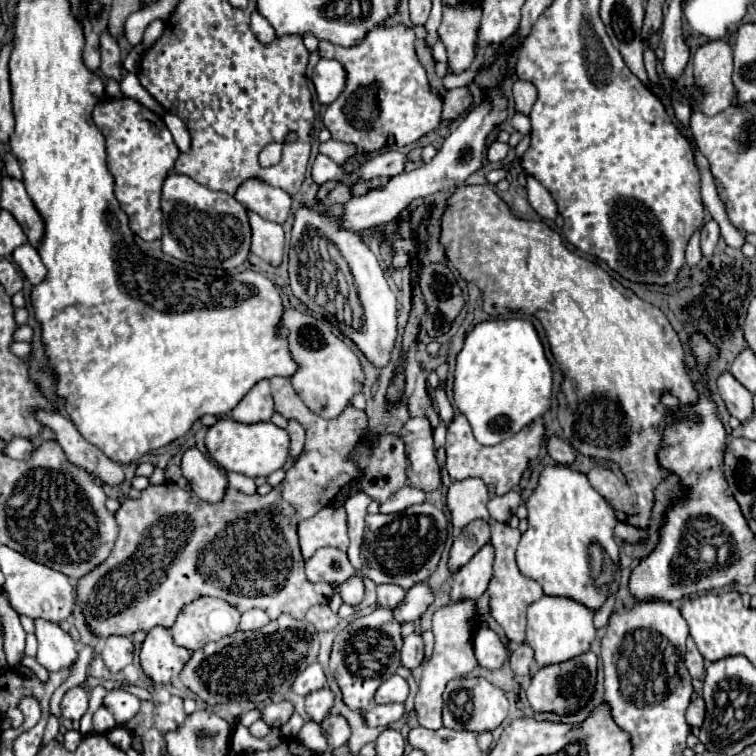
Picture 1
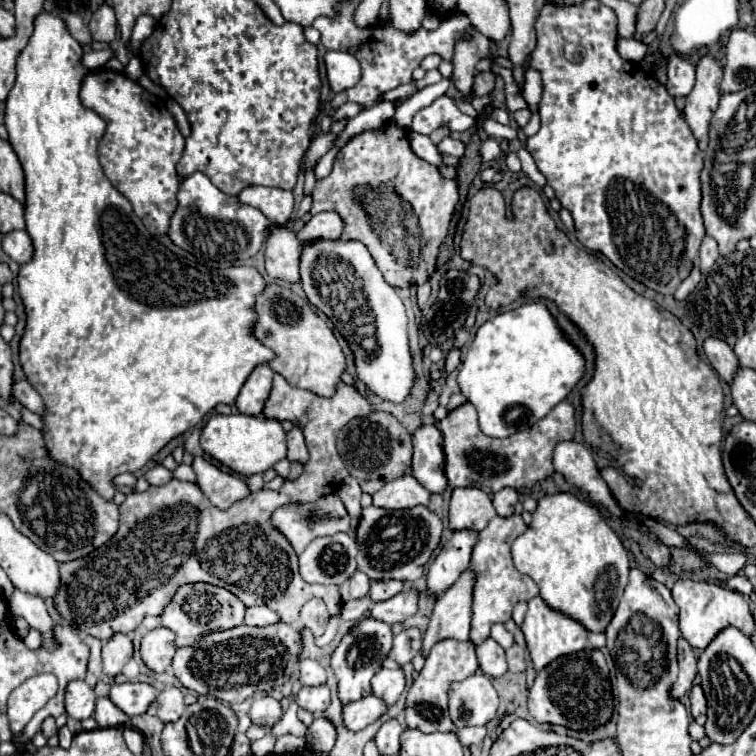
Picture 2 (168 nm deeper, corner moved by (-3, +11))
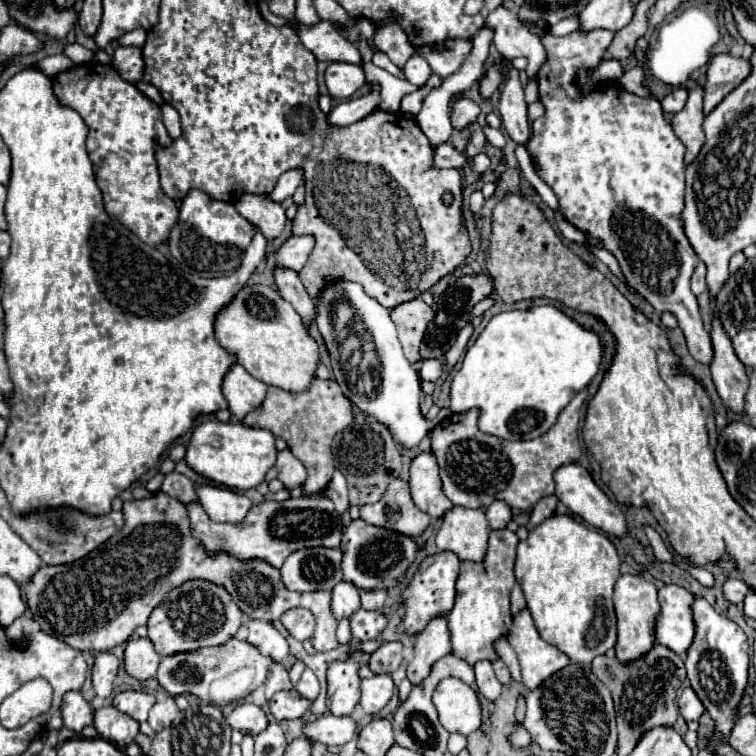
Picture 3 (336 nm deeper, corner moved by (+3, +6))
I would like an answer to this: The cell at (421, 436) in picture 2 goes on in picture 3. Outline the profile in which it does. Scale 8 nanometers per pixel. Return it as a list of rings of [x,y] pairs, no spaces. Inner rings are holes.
[[[419,454],[411,462],[411,478],[409,478],[411,498],[421,512],[427,512],[433,520],[445,516],[453,508],[449,498],[441,490],[441,478],[437,460],[433,454]]]

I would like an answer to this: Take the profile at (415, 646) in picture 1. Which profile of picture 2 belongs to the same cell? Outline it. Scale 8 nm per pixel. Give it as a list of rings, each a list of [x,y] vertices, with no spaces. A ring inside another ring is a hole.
[[[409,627],[405,631],[401,631],[399,635],[395,635],[395,645],[393,645],[393,655],[397,659],[399,665],[413,661],[413,657],[419,653],[421,649],[421,631],[415,627]]]

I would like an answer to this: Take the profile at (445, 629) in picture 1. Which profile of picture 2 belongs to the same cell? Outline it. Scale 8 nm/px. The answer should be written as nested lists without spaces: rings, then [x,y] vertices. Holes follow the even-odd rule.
[[[443,639],[443,641],[435,643],[427,655],[427,661],[425,661],[419,677],[413,681],[413,685],[407,693],[407,703],[405,703],[407,727],[419,729],[423,733],[457,729],[447,711],[447,691],[453,681],[463,681],[469,675],[473,675],[477,669],[479,669],[479,663],[477,663],[475,647],[471,641]]]

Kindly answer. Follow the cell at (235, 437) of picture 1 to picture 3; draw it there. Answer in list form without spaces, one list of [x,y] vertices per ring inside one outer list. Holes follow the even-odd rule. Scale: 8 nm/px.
[[[207,420],[199,424],[191,434],[191,442],[185,454],[185,462],[193,472],[221,486],[237,490],[249,490],[259,486],[265,480],[267,470],[275,466],[275,458],[275,436],[269,430],[249,428],[245,424],[233,422],[223,424],[219,420]]]

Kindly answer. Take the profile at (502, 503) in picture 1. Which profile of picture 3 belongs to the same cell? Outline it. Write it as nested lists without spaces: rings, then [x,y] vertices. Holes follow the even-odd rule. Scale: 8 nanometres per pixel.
[[[497,500],[497,502],[493,502],[491,506],[485,508],[485,516],[487,516],[489,528],[499,530],[499,528],[505,528],[511,522],[511,508],[505,502]]]

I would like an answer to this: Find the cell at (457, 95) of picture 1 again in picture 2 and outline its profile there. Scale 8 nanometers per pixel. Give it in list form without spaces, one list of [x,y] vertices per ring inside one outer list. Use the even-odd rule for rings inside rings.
[[[491,71],[489,73],[477,73],[475,83],[473,83],[473,91],[471,91],[469,97],[489,95],[493,91],[493,85],[495,85],[495,75]]]

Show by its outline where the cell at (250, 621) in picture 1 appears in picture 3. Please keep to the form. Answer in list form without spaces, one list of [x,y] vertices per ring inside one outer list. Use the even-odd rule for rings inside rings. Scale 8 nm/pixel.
[[[249,620],[249,642],[263,654],[269,656],[273,662],[281,664],[283,658],[289,654],[287,640],[273,628],[271,622],[261,622],[261,620]]]

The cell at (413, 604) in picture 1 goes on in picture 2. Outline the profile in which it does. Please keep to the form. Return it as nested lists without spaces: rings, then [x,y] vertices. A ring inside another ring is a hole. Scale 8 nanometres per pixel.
[[[415,589],[397,593],[395,597],[375,603],[371,607],[371,617],[379,619],[379,621],[387,621],[389,625],[395,625],[399,621],[405,621],[409,615],[413,615],[417,611],[417,603],[419,603],[419,593]]]

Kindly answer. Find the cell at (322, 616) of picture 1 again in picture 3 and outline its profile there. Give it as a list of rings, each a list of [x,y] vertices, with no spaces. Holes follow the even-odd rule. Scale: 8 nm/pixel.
[[[291,608],[291,610],[287,610],[281,616],[281,624],[299,642],[309,640],[311,634],[313,634],[313,626],[315,626],[313,614],[309,614],[309,610],[305,610],[305,608]]]

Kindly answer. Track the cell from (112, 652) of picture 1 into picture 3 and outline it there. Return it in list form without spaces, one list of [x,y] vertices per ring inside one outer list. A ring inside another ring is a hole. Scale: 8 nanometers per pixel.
[[[101,652],[95,656],[95,666],[91,670],[93,690],[99,698],[107,698],[113,692],[113,680],[117,676],[119,660],[111,652]]]

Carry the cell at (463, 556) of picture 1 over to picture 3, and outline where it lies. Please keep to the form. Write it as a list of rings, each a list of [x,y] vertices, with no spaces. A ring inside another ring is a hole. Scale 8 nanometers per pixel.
[[[439,552],[435,556],[427,556],[419,564],[413,580],[401,590],[403,606],[405,606],[401,626],[403,626],[405,634],[423,632],[433,618],[445,616],[445,614],[449,614],[453,610],[455,582],[457,582],[457,576],[459,576],[459,564],[461,564],[459,558],[455,554],[449,554],[449,552]]]

